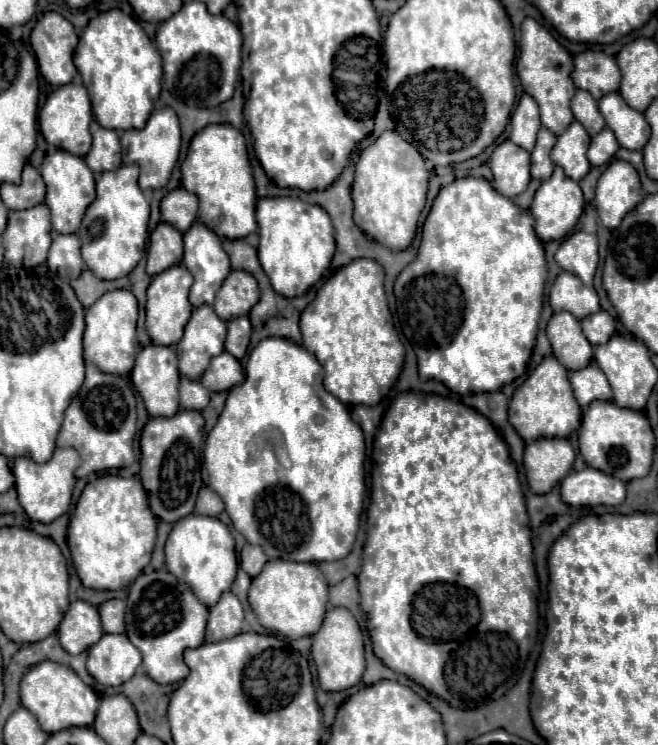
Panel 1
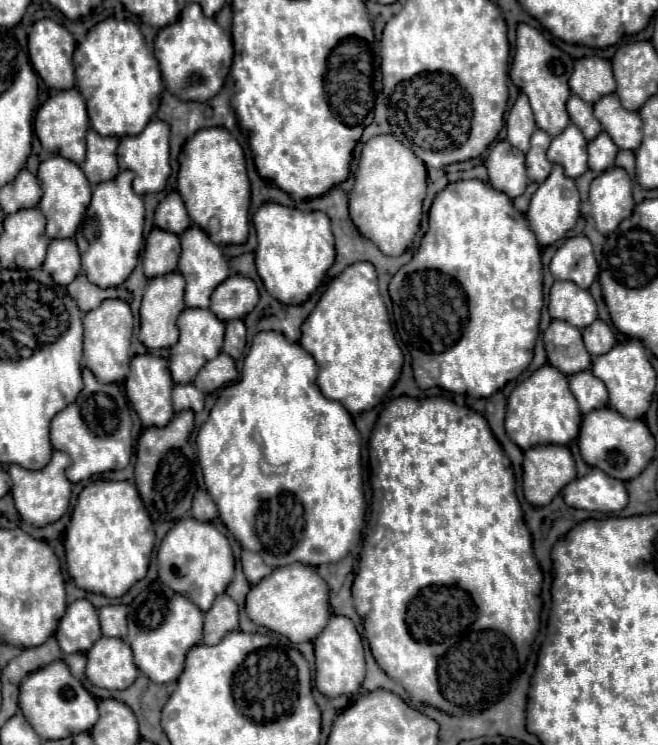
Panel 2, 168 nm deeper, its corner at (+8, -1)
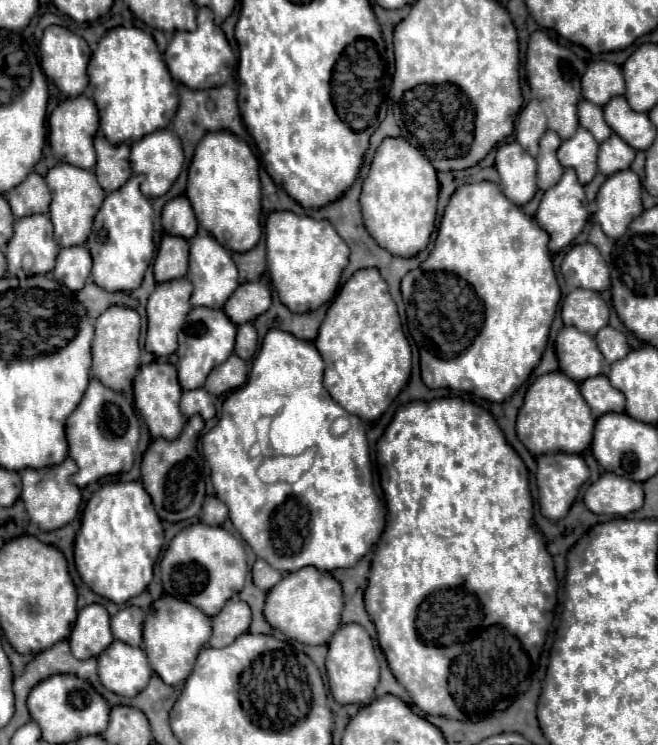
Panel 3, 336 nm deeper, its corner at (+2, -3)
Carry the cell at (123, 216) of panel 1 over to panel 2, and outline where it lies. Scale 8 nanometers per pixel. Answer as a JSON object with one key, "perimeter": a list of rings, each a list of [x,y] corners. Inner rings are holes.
{"perimeter":[[[120,171],[116,179],[96,185],[92,203],[74,235],[82,255],[82,273],[102,289],[124,283],[134,271],[142,249],[144,201],[132,191],[132,179],[132,171]]]}

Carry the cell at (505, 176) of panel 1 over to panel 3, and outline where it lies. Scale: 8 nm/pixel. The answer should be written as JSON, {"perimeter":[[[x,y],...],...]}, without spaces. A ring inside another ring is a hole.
{"perimeter":[[[516,141],[498,147],[496,163],[502,193],[516,205],[526,205],[536,193],[536,161]]]}

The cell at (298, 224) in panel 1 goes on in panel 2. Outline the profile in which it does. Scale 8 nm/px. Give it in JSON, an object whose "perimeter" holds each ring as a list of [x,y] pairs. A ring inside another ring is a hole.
{"perimeter":[[[264,203],[254,213],[254,227],[258,233],[256,269],[266,291],[284,305],[304,303],[318,289],[336,259],[328,215],[322,211],[306,213],[278,203]]]}

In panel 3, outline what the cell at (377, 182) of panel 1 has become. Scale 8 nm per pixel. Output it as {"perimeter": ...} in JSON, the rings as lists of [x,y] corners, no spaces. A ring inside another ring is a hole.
{"perimeter":[[[404,137],[384,139],[376,149],[368,177],[362,185],[360,207],[372,239],[398,257],[414,257],[426,249],[436,223],[438,179],[436,171]]]}

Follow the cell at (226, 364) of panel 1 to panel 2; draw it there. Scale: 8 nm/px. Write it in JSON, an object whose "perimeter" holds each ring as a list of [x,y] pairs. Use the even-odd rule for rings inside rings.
{"perimeter":[[[220,353],[216,359],[208,361],[196,375],[194,385],[206,393],[214,393],[238,377],[236,363],[230,355]]]}

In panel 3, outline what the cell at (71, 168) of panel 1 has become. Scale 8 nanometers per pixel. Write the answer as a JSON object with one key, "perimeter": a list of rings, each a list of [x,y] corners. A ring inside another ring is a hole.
{"perimeter":[[[58,163],[48,171],[46,183],[52,193],[50,219],[54,225],[54,239],[58,241],[60,247],[84,245],[86,237],[90,235],[90,225],[94,219],[94,213],[98,213],[98,209],[104,201],[104,195],[106,195],[102,191],[102,187],[98,185],[94,173],[88,169],[74,167],[70,163]]]}

